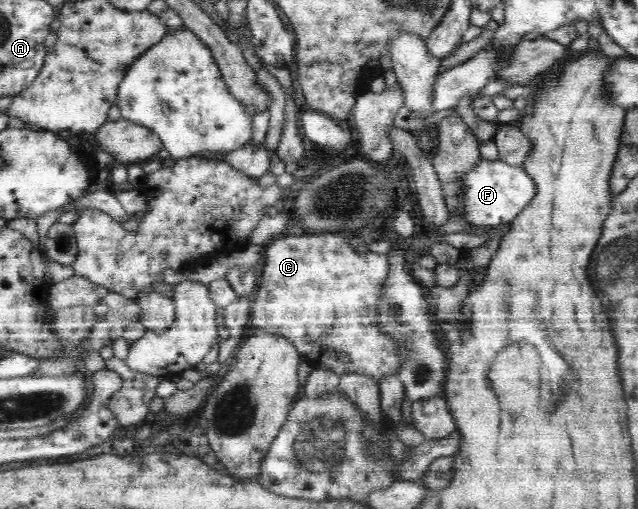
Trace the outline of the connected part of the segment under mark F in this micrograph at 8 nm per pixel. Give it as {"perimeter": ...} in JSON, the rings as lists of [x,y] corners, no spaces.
{"perimeter":[[[500,158],[496,161],[481,160],[477,170],[465,174],[465,202],[463,210],[475,226],[497,226],[511,222],[531,204],[536,194],[535,181],[521,166],[509,165]]]}

